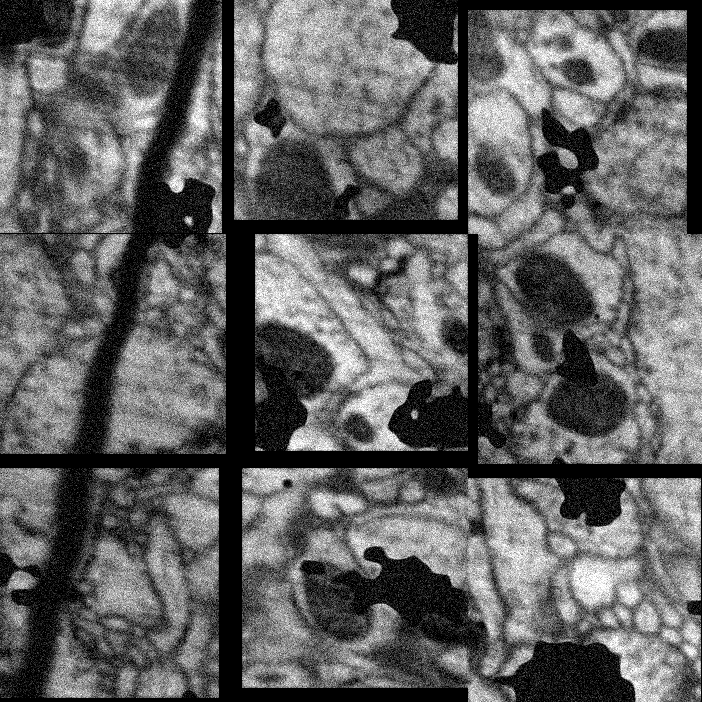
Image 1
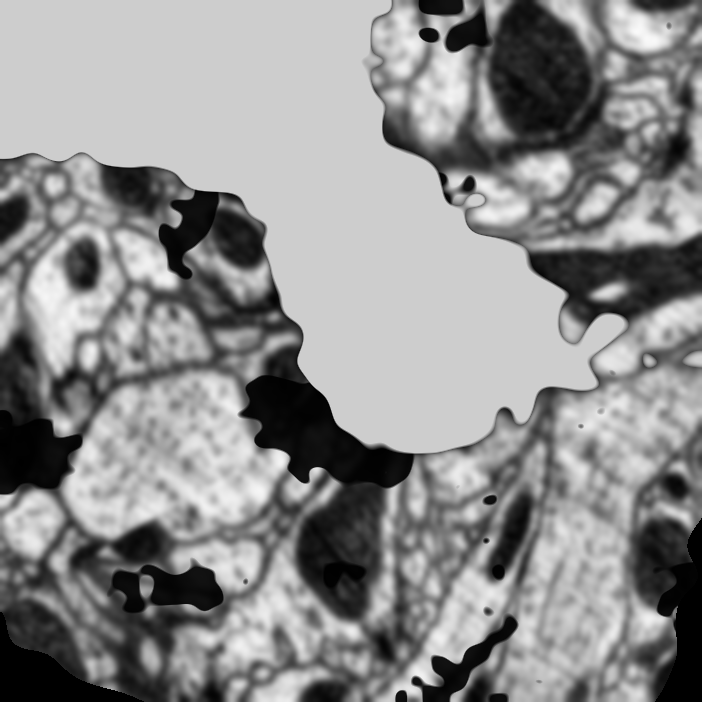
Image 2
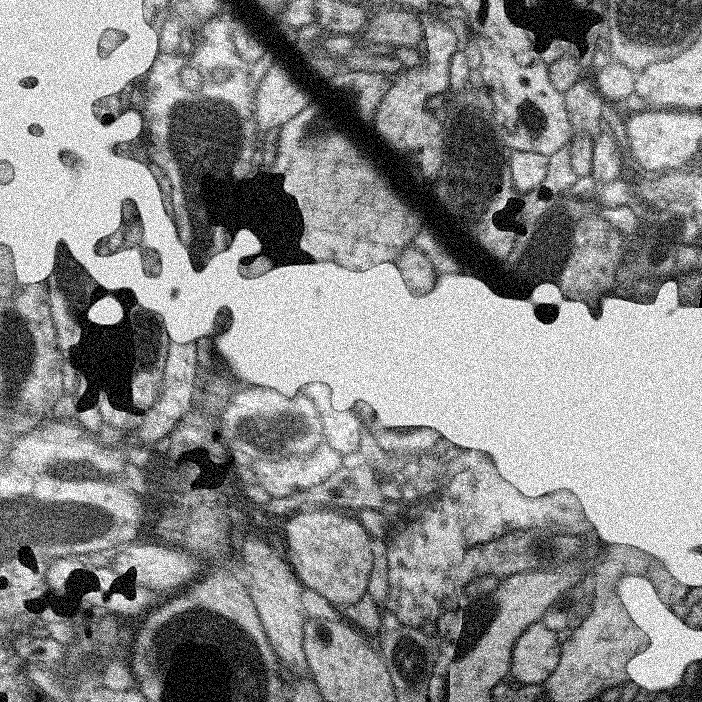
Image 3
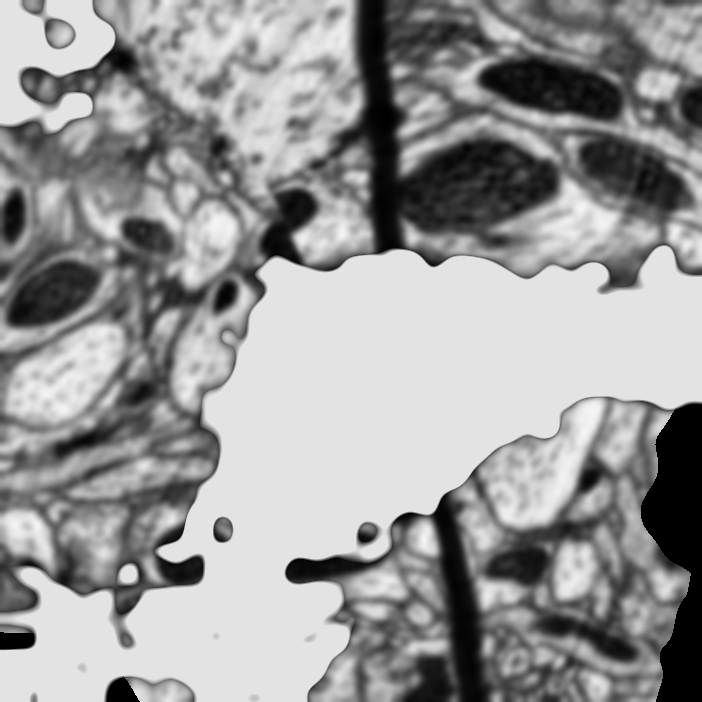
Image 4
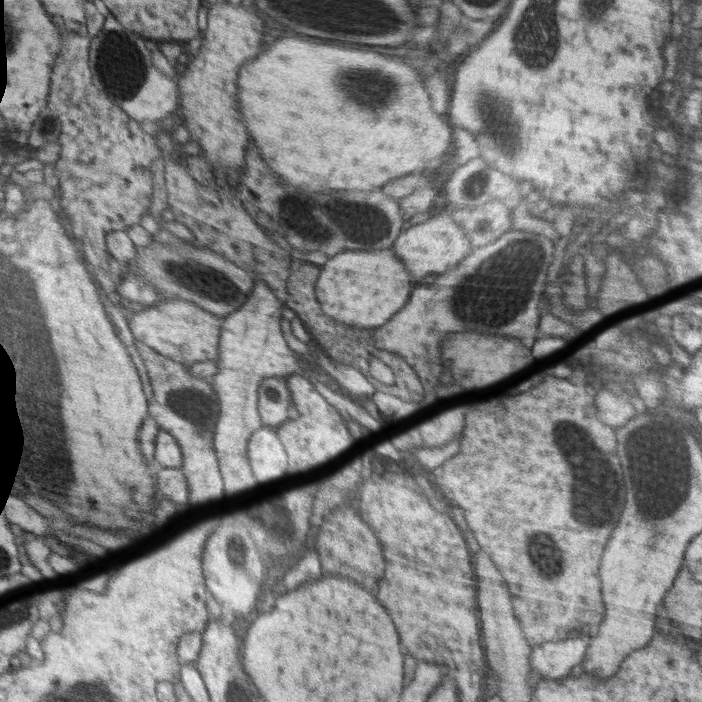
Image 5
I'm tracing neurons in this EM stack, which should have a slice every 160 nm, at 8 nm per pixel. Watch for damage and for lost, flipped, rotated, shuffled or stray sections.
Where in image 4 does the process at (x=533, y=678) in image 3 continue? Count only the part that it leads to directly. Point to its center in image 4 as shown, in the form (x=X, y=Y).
(x=25, y=536)

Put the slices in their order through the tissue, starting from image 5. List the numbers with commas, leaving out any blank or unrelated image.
5, 4, 1, 2, 3

